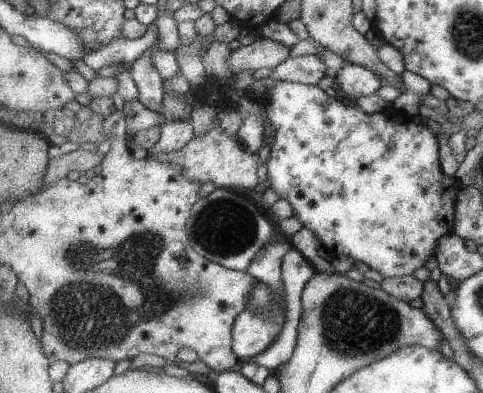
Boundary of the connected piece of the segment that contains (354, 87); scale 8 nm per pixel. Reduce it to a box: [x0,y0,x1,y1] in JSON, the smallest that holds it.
[336,63,384,99]

